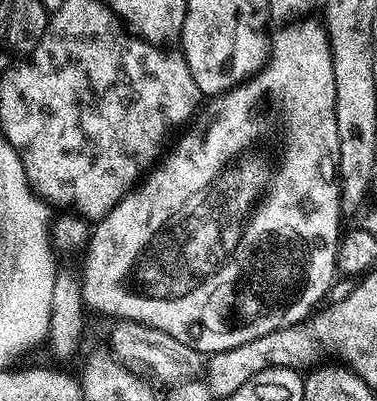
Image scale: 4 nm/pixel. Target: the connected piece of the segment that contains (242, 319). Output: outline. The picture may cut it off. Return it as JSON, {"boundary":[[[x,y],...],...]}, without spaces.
{"boundary":[[[302,17],[295,18],[293,21],[295,21],[295,23],[290,23],[287,27],[280,28],[275,35],[272,35],[272,42],[268,47],[266,62],[263,63],[256,74],[251,75],[246,82],[238,84],[238,86],[232,88],[231,91],[223,91],[221,95],[213,96],[213,98],[197,112],[196,118],[189,128],[189,131],[191,130],[190,135],[184,136],[178,144],[173,144],[173,146],[169,148],[170,152],[174,155],[174,159],[169,159],[168,166],[166,166],[159,175],[153,175],[150,179],[150,183],[143,185],[142,191],[136,193],[129,191],[125,198],[115,205],[112,209],[112,213],[108,213],[103,219],[97,220],[97,222],[93,224],[90,238],[84,248],[86,261],[84,265],[82,264],[80,269],[82,277],[82,302],[85,303],[87,308],[91,310],[93,308],[104,315],[115,315],[113,318],[118,321],[143,323],[149,327],[155,327],[164,333],[168,333],[168,337],[176,337],[176,341],[180,341],[192,349],[203,352],[207,356],[212,356],[218,351],[236,349],[236,345],[244,345],[244,341],[256,341],[256,337],[264,337],[264,333],[272,333],[276,329],[291,327],[292,325],[309,319],[315,308],[327,298],[330,287],[336,282],[336,272],[338,271],[338,245],[340,242],[340,232],[338,233],[338,215],[340,216],[340,180],[338,178],[336,113],[334,112],[334,62],[330,59],[330,38],[326,35],[325,26],[320,25],[319,20],[317,23],[314,19],[302,20]]]}

